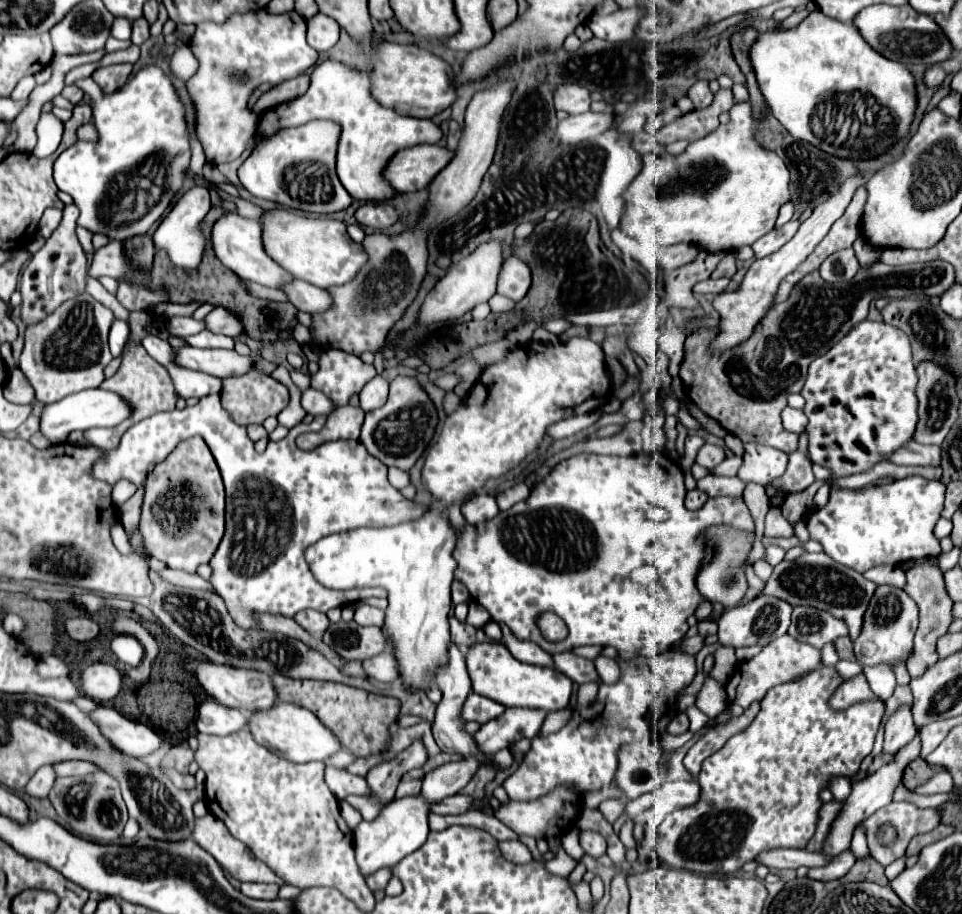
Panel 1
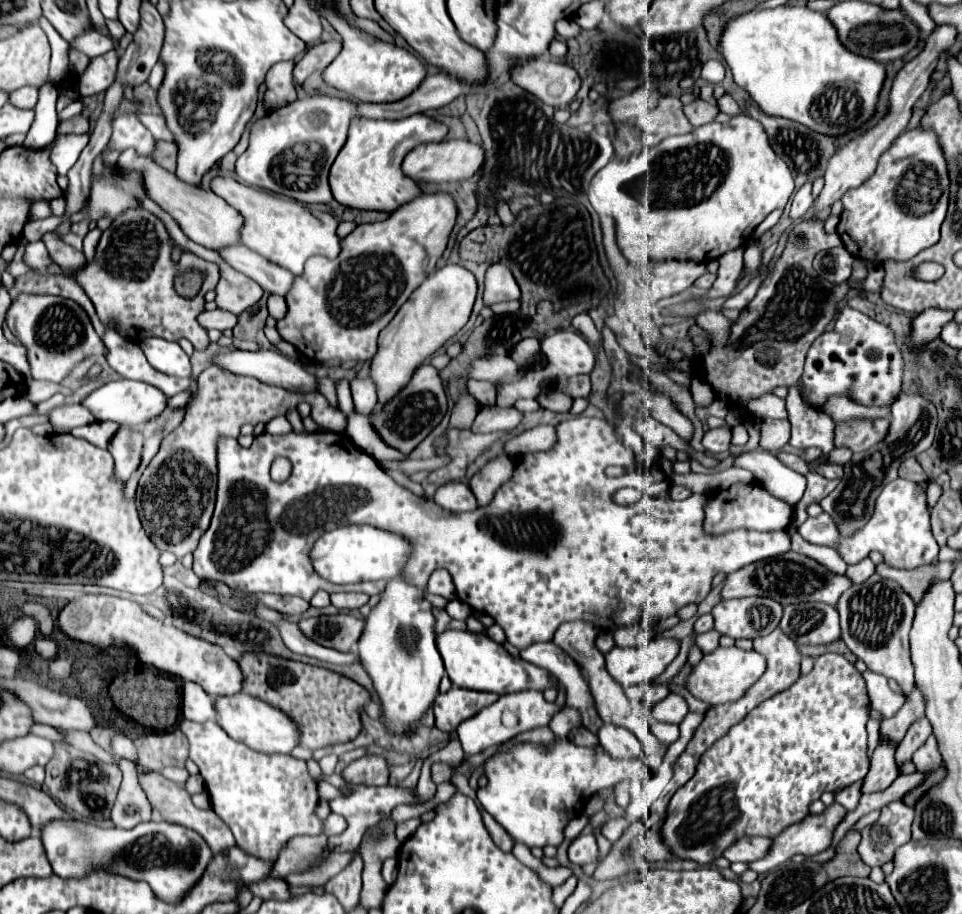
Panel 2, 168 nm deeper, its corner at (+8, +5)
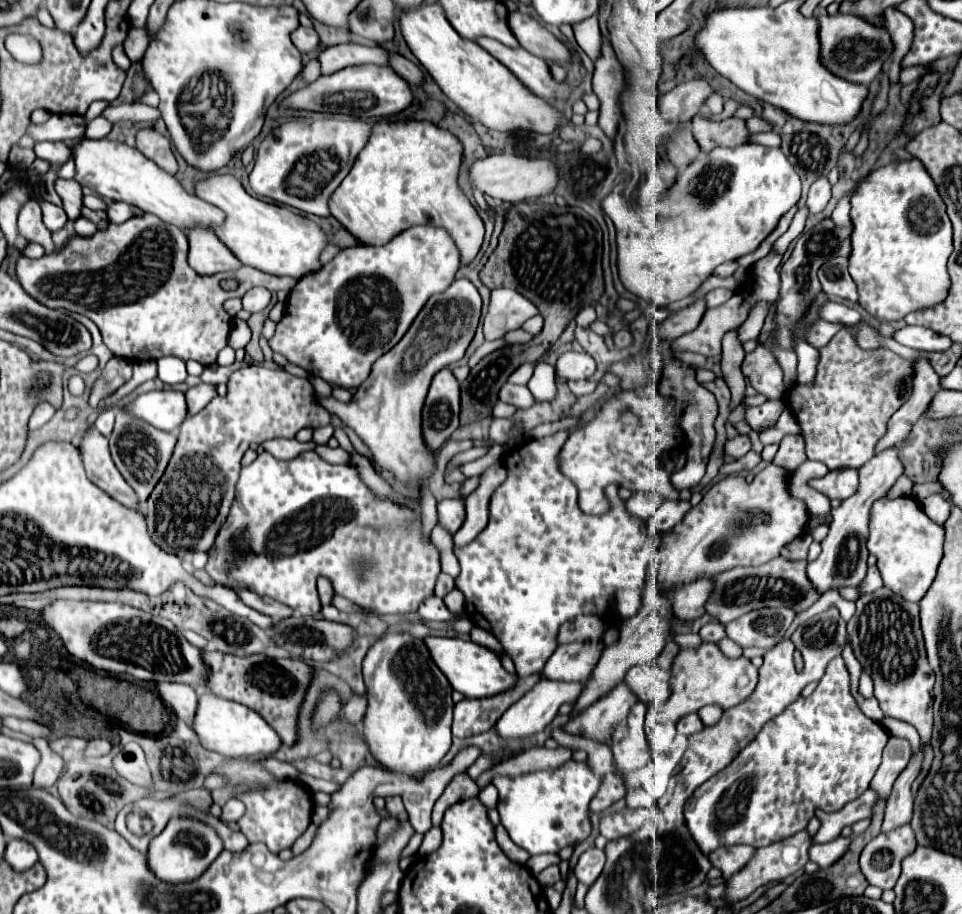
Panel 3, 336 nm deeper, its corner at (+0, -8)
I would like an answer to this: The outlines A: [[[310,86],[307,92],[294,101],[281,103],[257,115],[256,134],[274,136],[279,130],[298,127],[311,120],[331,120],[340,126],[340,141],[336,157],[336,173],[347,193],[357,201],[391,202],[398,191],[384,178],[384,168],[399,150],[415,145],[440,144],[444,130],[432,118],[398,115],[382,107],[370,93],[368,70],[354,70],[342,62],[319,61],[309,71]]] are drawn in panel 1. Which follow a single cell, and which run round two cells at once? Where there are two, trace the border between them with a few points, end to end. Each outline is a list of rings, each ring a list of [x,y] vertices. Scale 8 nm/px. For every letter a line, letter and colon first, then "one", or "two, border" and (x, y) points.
A: one

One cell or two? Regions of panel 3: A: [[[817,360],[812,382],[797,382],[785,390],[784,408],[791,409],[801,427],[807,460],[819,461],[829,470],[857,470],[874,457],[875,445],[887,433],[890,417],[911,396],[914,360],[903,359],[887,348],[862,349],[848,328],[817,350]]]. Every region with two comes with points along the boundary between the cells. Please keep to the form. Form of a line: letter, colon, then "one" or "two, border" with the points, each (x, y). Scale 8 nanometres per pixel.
A: one

